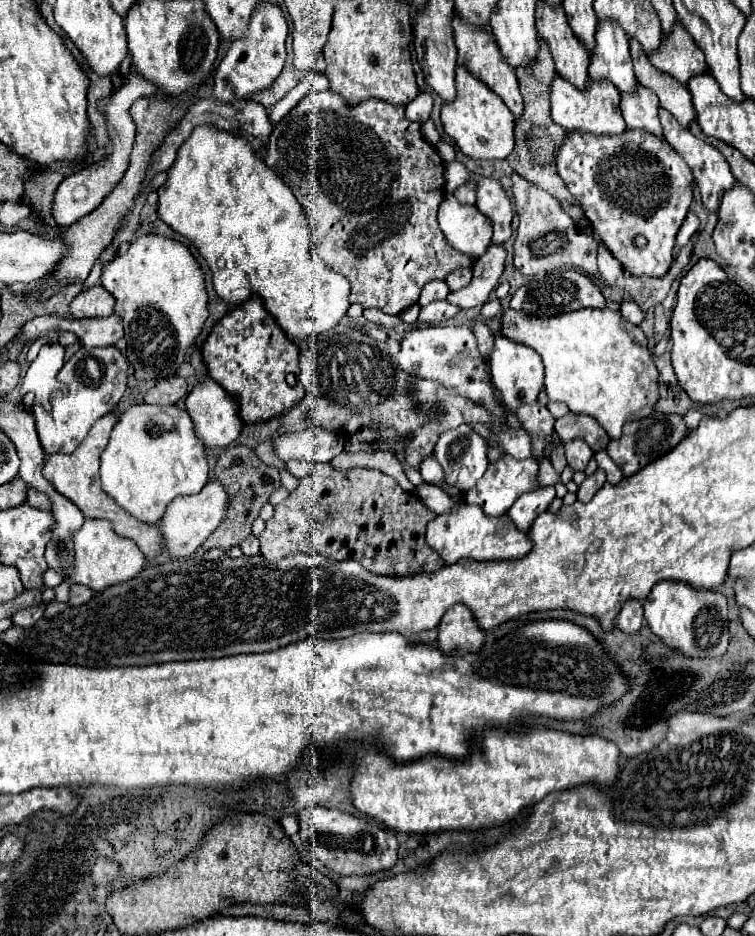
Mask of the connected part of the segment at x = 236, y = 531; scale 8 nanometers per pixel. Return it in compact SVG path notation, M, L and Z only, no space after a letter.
M236 446L236 448L228 448L216 462L214 468L214 478L224 484L228 496L230 496L230 504L226 510L226 520L222 520L222 524L210 534L210 538L202 544L204 550L212 550L212 548L220 548L224 554L230 554L232 546L242 544L242 540L246 540L246 536L250 536L250 526L252 522L258 518L260 508L268 502L270 494L276 492L282 484L280 484L280 474L276 468L266 466L252 448L246 446Z

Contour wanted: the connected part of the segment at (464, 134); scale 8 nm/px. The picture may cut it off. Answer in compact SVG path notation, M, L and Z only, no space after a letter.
M456 68L456 100L442 108L444 132L464 156L474 160L504 160L514 148L514 118L502 98L498 98L486 84L472 78L464 68Z

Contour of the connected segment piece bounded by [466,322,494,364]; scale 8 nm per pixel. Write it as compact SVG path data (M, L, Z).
M466 322L466 324L474 330L474 334L476 334L476 338L478 338L478 348L480 348L480 352L482 352L482 358L484 358L486 364L488 364L488 356L490 356L492 344L494 344L494 334L488 330L488 326L486 326L484 322Z

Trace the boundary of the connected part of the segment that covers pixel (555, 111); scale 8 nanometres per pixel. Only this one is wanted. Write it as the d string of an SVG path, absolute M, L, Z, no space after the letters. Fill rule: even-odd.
M558 74L552 82L552 120L566 134L580 132L580 134L592 134L592 136L618 136L626 130L626 124L620 112L620 96L610 82L602 84L602 82L588 80L588 88L584 92L578 92L574 86L560 80Z

